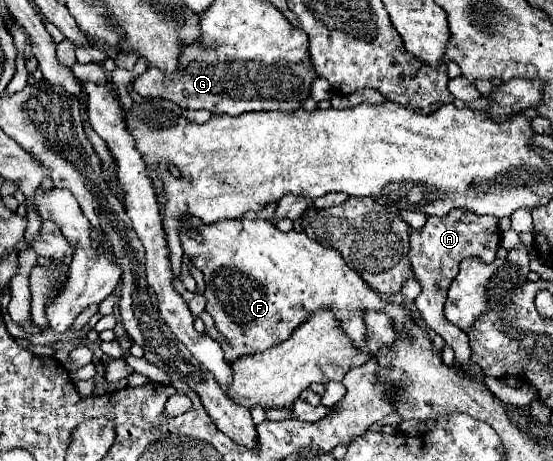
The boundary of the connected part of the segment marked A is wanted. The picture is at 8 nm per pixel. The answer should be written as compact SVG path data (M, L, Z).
M455 209L449 211L447 217L429 217L427 223L415 231L409 231L409 241L411 241L411 249L409 249L409 261L411 261L411 269L413 269L413 277L419 281L421 285L421 295L415 299L415 307L421 313L421 317L425 319L427 327L433 329L437 335L441 335L445 339L447 345L451 345L451 349L455 351L455 359L459 361L461 367L467 369L467 373L473 367L471 361L471 347L469 347L469 337L465 333L461 333L461 329L457 329L453 323L445 321L443 315L443 303L447 299L447 289L453 281L453 277L459 271L459 265L463 259L479 259L483 263L493 261L499 249L499 241L501 241L501 231L497 227L495 217L481 217L463 209Z

